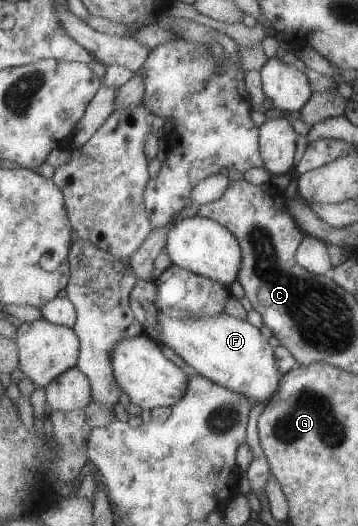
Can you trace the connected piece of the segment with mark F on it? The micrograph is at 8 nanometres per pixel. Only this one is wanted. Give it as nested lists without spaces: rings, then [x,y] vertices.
[[[164,312],[157,313],[156,326],[160,330],[157,343],[172,349],[197,374],[226,390],[242,394],[253,405],[272,398],[281,374],[274,360],[274,350],[258,328],[225,313],[212,318],[182,320],[168,318]]]

